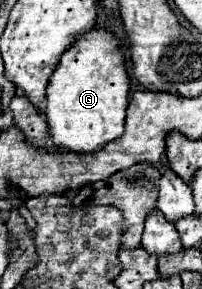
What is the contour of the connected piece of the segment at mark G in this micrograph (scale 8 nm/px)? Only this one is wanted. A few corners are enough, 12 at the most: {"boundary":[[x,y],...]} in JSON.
{"boundary":[[92,27],[48,83],[50,143],[74,153],[124,133],[130,77]]}

